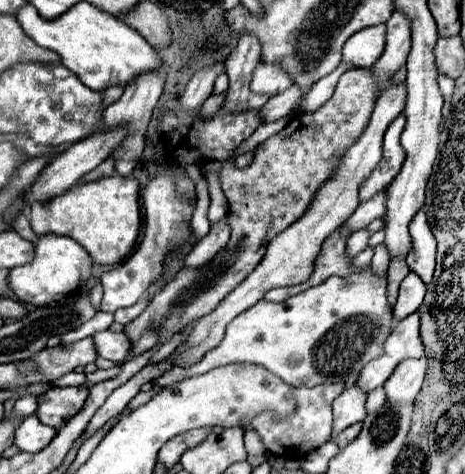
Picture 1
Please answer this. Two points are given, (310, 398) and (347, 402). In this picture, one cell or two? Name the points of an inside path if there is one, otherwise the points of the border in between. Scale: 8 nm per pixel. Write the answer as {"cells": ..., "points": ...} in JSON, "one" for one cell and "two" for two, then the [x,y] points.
{"cells":"two","points":[[331,436],[333,425],[332,405],[334,399],[336,399],[338,395],[341,395],[344,390]]}

